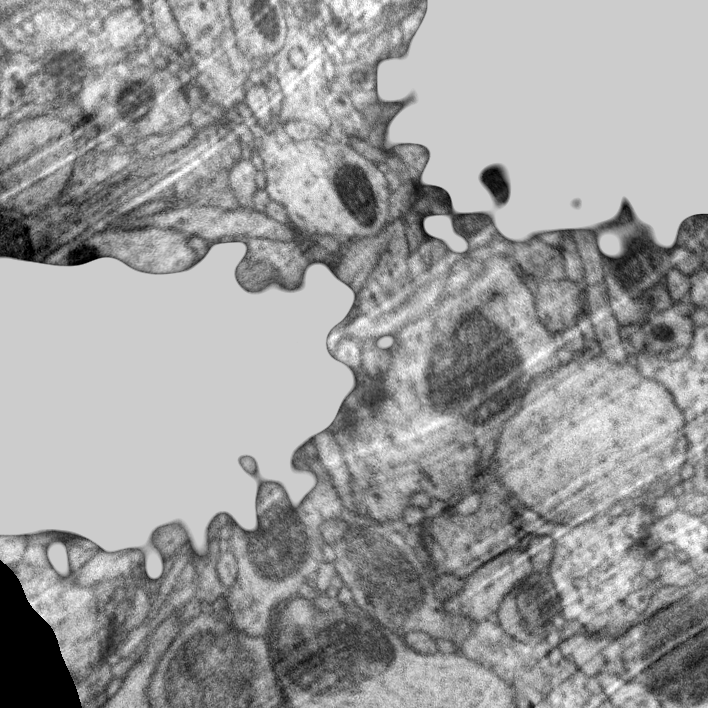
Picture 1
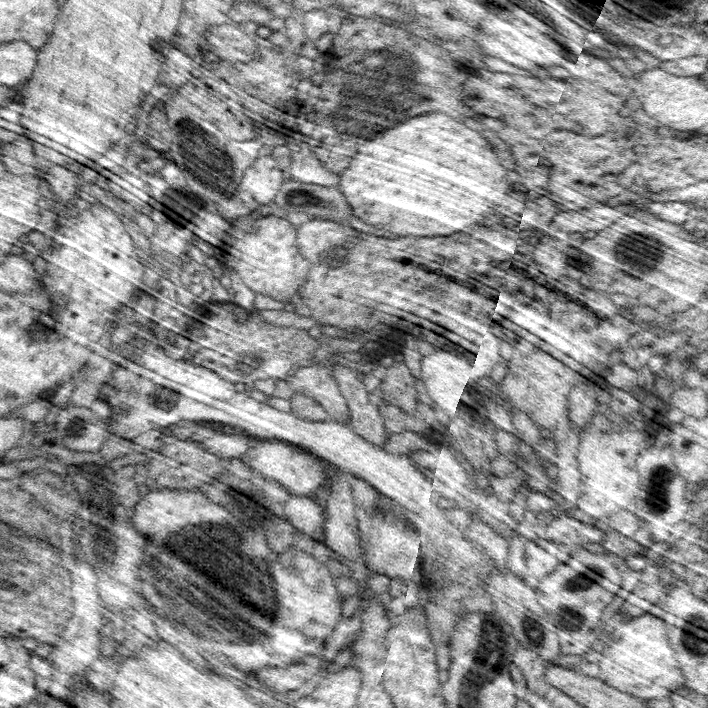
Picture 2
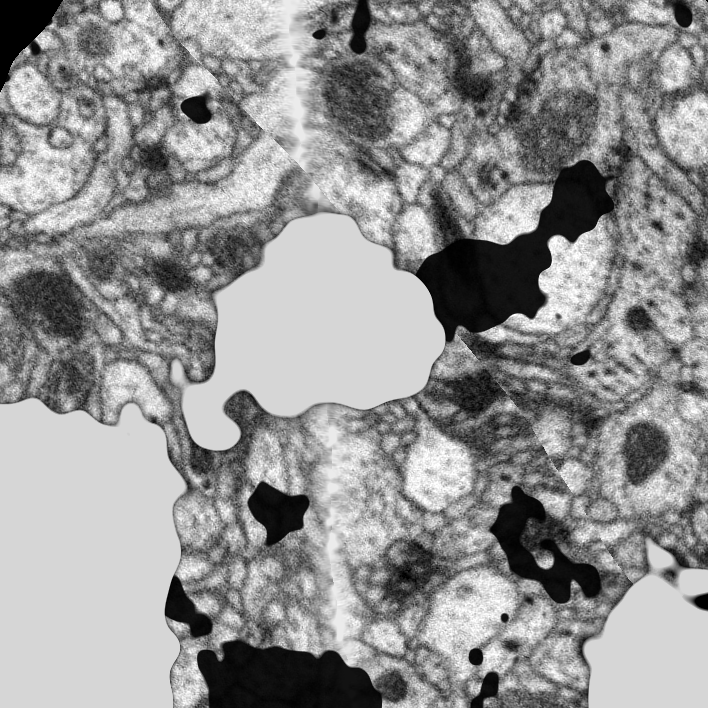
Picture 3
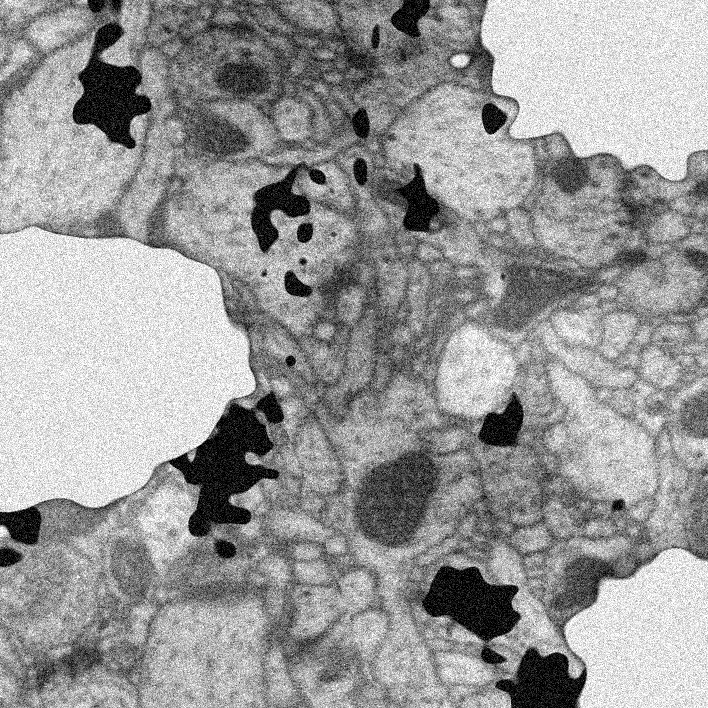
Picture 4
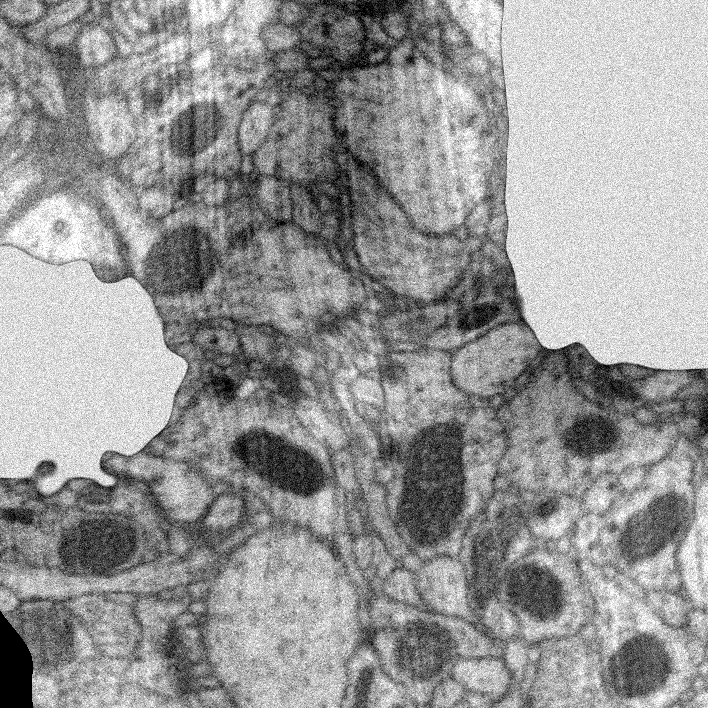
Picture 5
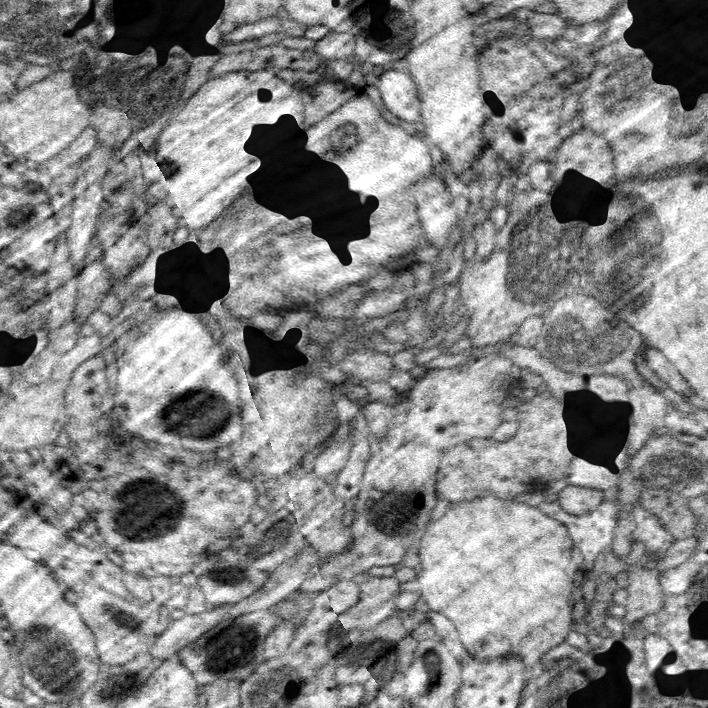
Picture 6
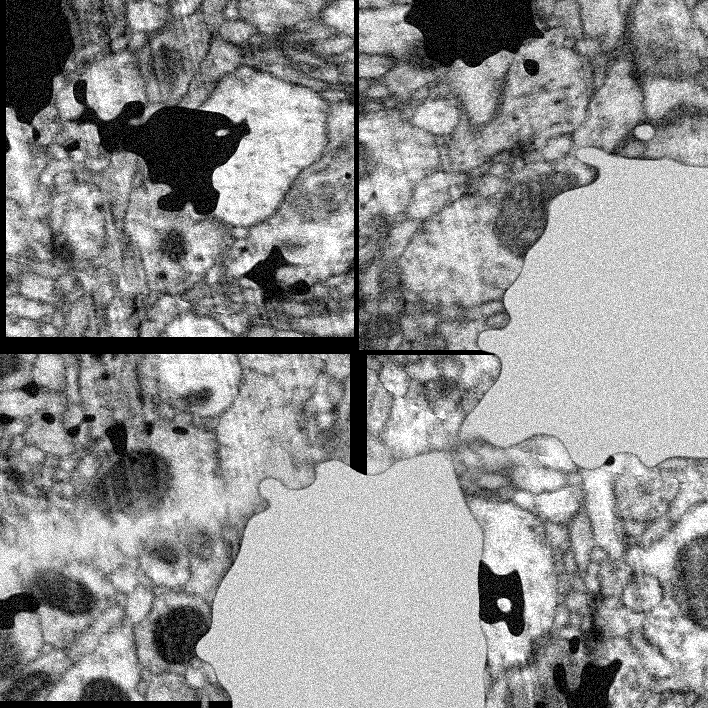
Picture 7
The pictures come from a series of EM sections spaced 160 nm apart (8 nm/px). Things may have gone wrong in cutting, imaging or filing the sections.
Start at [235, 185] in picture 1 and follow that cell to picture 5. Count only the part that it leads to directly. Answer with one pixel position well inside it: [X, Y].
[303, 145]

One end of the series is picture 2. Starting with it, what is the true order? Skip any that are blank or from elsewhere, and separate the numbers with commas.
2, 3, 4, 5, 7, 6, 1

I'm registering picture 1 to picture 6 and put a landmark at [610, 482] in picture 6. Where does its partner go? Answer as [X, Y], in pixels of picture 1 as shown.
[533, 566]

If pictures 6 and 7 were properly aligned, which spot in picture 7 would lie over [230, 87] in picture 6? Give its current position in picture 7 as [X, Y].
[244, 80]

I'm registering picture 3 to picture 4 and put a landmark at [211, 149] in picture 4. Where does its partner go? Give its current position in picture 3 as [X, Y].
[340, 117]

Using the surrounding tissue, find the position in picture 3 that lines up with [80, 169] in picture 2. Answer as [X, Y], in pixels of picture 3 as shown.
[220, 38]

